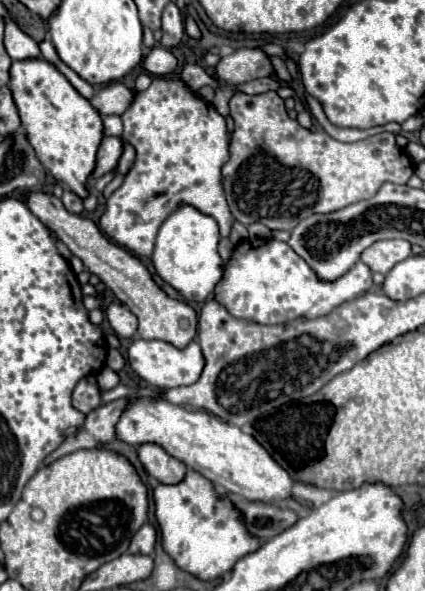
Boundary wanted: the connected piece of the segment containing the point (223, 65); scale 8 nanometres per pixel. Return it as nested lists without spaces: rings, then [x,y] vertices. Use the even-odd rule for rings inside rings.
[[[241,48],[217,64],[217,78],[229,84],[243,84],[273,74],[273,64],[261,48]]]

